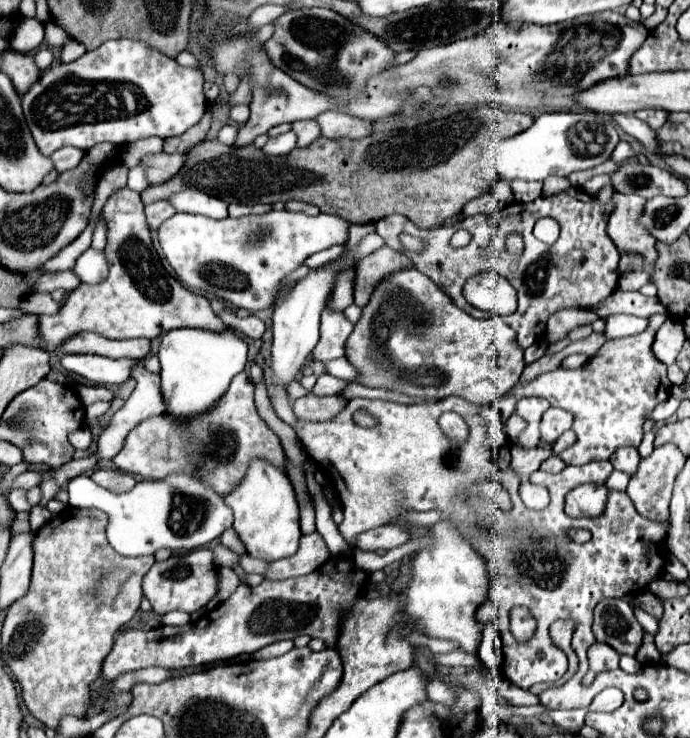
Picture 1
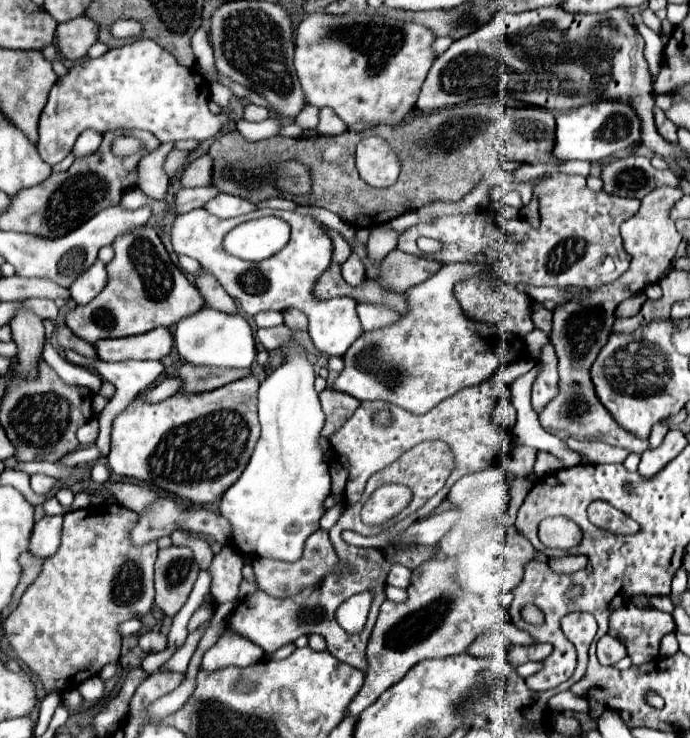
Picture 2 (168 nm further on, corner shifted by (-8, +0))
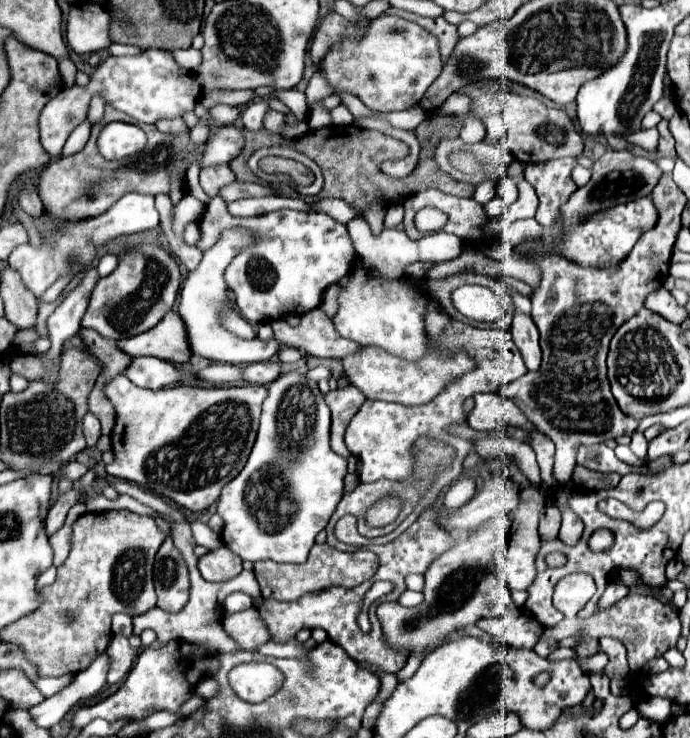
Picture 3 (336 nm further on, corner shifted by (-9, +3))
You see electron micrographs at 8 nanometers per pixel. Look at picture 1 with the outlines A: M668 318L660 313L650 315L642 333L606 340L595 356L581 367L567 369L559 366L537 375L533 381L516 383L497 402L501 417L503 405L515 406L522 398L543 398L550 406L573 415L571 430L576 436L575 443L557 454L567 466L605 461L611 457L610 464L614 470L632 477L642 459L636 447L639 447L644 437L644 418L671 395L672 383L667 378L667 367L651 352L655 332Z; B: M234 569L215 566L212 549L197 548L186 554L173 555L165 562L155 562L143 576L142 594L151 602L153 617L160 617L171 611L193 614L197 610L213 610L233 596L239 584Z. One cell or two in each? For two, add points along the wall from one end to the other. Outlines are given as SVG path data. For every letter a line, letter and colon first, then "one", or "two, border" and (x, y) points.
A: two, border (635, 447), (631, 445), (621, 446), (612, 453), (611, 457)
B: two, border (218, 568), (218, 588), (205, 608)

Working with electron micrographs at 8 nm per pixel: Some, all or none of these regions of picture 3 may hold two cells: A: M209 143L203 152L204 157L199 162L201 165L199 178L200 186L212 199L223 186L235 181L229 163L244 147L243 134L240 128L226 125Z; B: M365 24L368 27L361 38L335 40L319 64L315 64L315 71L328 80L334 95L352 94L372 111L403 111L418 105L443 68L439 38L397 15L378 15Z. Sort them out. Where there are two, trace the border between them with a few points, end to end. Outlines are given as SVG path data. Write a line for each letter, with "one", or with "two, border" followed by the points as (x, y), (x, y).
A: two, border (228, 163), (217, 162), (215, 164), (205, 164), (201, 167)
B: one

